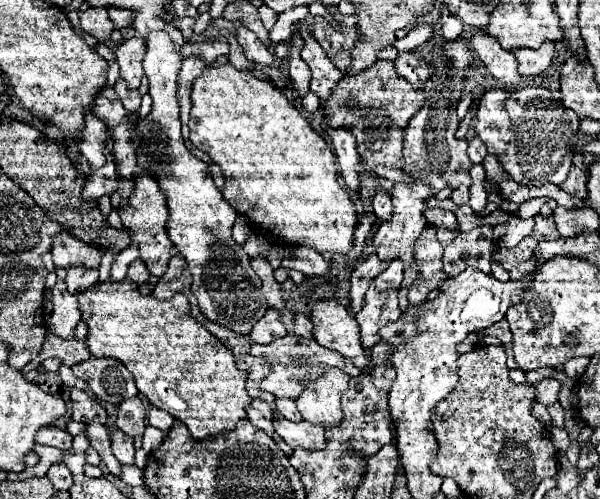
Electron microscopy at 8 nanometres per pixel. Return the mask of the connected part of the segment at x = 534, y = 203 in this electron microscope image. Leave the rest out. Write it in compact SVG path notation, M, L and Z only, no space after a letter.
M548 197L532 198L524 203L521 203L514 214L522 219L529 219L539 213L540 208L543 204L549 205L554 210L557 207L555 200Z

